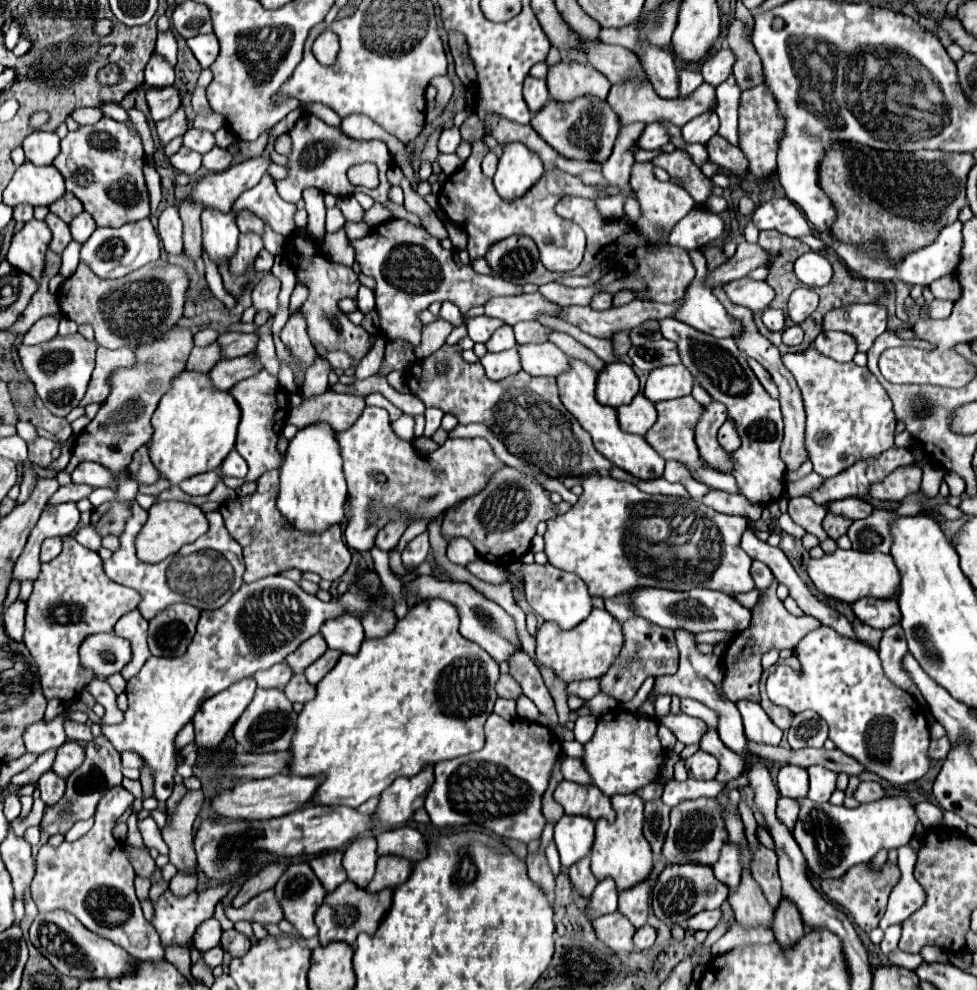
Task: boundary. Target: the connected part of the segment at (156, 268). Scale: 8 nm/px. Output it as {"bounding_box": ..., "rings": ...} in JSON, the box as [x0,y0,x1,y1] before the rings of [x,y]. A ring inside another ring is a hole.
{"bounding_box":[56,260,186,350],"rings":[[[160,260],[150,262],[148,266],[142,266],[140,270],[118,280],[100,280],[88,266],[80,264],[78,270],[60,286],[56,298],[66,318],[94,328],[96,342],[100,346],[116,350],[128,344],[134,350],[144,342],[154,342],[156,338],[168,334],[168,330],[178,324],[182,318],[186,288],[186,272]]]}

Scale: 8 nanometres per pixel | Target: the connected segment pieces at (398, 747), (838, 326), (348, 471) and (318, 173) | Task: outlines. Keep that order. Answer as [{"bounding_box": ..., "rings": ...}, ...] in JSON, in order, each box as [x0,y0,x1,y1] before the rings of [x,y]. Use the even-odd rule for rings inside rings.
[{"bounding_box":[288,598,498,808],"rings":[[[440,598],[434,600],[424,600],[420,604],[416,604],[406,618],[402,618],[396,628],[378,640],[364,640],[362,648],[358,654],[342,654],[338,664],[334,666],[334,670],[330,670],[316,686],[316,698],[306,702],[302,712],[298,714],[296,720],[296,732],[292,736],[292,746],[290,746],[290,764],[288,764],[288,774],[294,776],[318,776],[324,774],[324,782],[318,786],[318,790],[314,792],[312,800],[316,806],[350,806],[350,808],[358,808],[362,802],[366,802],[368,798],[380,796],[398,776],[416,776],[420,770],[424,770],[430,764],[438,764],[442,760],[452,760],[458,756],[466,756],[474,750],[480,750],[484,746],[484,736],[482,736],[482,726],[486,722],[486,718],[492,714],[492,706],[496,700],[496,692],[494,692],[494,684],[498,680],[498,664],[474,642],[466,640],[460,636],[458,632],[458,612],[452,604],[442,602]]]},{"bounding_box":[824,304,886,352],"rings":[[[852,304],[840,310],[830,310],[824,316],[824,330],[848,332],[856,340],[858,352],[866,352],[886,330],[886,306]]]},{"bounding_box":[336,408,506,552],"rings":[[[364,408],[352,428],[336,432],[340,454],[344,460],[344,478],[348,482],[348,522],[346,542],[350,548],[364,552],[374,546],[380,528],[406,514],[406,522],[424,518],[432,522],[452,506],[472,498],[484,490],[488,478],[506,464],[494,454],[484,438],[448,438],[438,450],[420,456],[412,442],[406,442],[390,428],[384,408]],[[376,474],[384,474],[386,482],[378,482]]]},{"bounding_box":[276,114,392,203],"rings":[[[302,114],[292,130],[288,132],[292,138],[292,152],[286,156],[288,158],[288,176],[284,180],[276,180],[276,188],[282,200],[286,202],[298,202],[304,188],[318,188],[324,194],[334,194],[338,198],[354,194],[352,190],[363,190],[365,194],[373,198],[375,202],[385,203],[388,201],[388,190],[390,183],[387,180],[386,170],[392,164],[392,156],[386,148],[384,142],[380,140],[370,140],[370,142],[356,142],[340,134],[340,130],[326,126],[320,118],[314,114]],[[362,162],[374,162],[378,166],[379,186],[375,189],[363,189],[350,184],[346,180],[346,172],[354,164]]]}]

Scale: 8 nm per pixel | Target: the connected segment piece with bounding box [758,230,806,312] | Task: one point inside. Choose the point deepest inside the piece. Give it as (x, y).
(783, 250)

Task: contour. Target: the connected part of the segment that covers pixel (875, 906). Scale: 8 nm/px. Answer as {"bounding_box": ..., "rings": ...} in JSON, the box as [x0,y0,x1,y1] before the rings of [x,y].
{"bounding_box":[822,864,900,932],"rings":[[[858,864],[854,868],[848,870],[848,874],[844,874],[844,878],[838,880],[822,880],[822,890],[826,890],[826,896],[838,904],[840,908],[844,908],[854,924],[864,930],[870,932],[878,926],[880,918],[886,912],[886,902],[888,902],[888,894],[890,890],[898,884],[900,880],[900,870],[894,864],[886,864],[880,872],[872,872],[868,864]]]}

